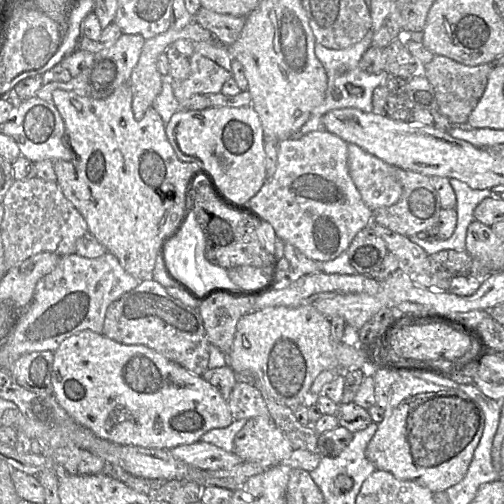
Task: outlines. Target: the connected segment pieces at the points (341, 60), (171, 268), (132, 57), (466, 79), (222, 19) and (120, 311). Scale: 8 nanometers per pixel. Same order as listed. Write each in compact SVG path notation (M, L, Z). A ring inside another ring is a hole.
M370 29L364 38L358 43L341 50L334 50L324 47L323 45L316 43L314 52L318 60L321 62L328 78L328 88L326 97L322 104L316 107L308 119L308 121L300 128L300 130L294 134L291 138L298 138L303 134L314 131L325 131L321 118L324 114L331 110L356 108L362 112L371 113L373 109L372 96L374 90L383 85L384 73L369 74L363 71L360 67L360 60L366 50L370 47L374 32ZM353 87L362 89L360 95L352 95L351 89ZM334 92L334 98L332 97Z
M192 192L188 193L187 212L179 229L164 243L164 263L167 271L178 282L198 294L207 294L216 287L237 287L229 278L228 270L211 264L204 255L205 237L192 210Z
M121 34L109 48L93 54L91 64L69 82L45 81L37 91L36 97L52 102L52 93L56 89L73 91L79 95L94 99L103 99L111 95L119 86L128 82L131 72L138 62L145 39L141 35Z
M435 56L431 62L421 68L421 73L434 88L438 102L438 111L447 117L452 125L467 123L487 86L493 64L467 66L445 56Z
M200 8L193 16L193 22L211 32L214 38L224 46L229 46L239 37L245 24L245 17L219 14Z
M153 279L143 280L133 290L110 304L106 311L102 335L124 345L143 345L163 355L197 376L209 368L210 343L198 308L192 308L170 296L166 288Z

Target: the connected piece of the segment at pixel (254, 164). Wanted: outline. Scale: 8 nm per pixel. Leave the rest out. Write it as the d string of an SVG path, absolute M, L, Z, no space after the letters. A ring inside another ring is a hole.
M251 105L178 110L165 124L165 133L179 160L196 163L235 202L247 203L267 180L264 132Z

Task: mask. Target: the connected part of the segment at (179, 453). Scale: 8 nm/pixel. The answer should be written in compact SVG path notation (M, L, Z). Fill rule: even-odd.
M201 440L169 451L174 458L185 462L192 469L204 471L230 469L243 462L235 452L227 452Z

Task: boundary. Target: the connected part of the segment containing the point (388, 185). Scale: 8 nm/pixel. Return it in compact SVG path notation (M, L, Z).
M348 144L348 169L365 204L373 211L395 204L403 187L395 177L398 167L366 152L356 144Z

